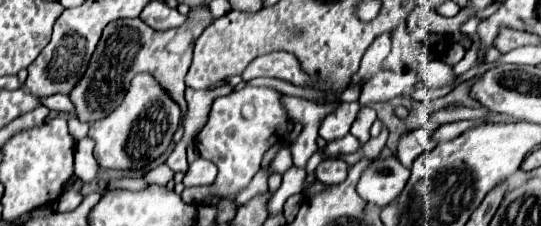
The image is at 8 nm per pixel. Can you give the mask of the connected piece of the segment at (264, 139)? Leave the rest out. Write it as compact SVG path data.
M244 86L214 102L206 126L196 136L196 146L202 158L218 166L218 176L214 184L202 186L198 192L182 192L184 202L204 202L206 196L234 200L252 182L268 148L282 142L288 132L290 116L282 104L282 96L282 92L268 86Z

